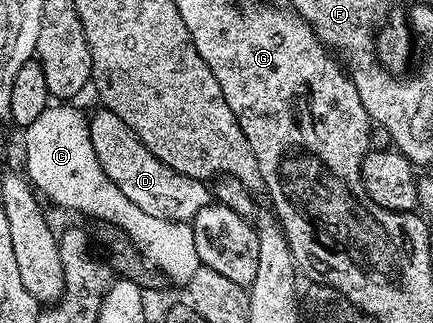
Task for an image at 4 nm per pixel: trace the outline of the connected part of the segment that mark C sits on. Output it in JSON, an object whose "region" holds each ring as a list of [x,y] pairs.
{"region":[[[49,104],[42,112],[42,116],[38,116],[34,124],[23,127],[22,131],[26,140],[27,153],[25,171],[33,187],[45,199],[48,197],[50,201],[57,202],[68,210],[81,210],[86,216],[99,220],[100,206],[92,206],[92,158],[96,153],[92,143],[90,122],[86,114],[84,118],[83,112],[75,110],[72,104]]]}

